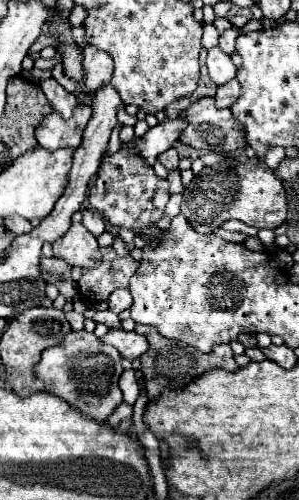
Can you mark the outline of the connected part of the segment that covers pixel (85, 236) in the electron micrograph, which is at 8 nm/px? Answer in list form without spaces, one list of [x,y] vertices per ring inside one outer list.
[[[73,223],[69,231],[53,243],[53,257],[81,269],[97,267],[101,263],[101,249],[97,239],[81,223]]]

